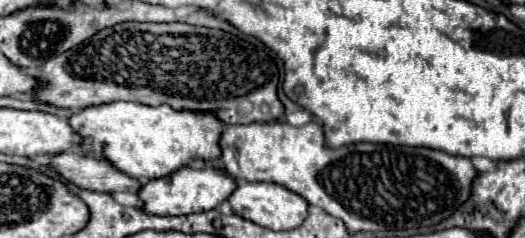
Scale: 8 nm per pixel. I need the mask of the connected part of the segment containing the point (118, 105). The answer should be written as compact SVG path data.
M112 102L106 106L90 106L82 112L76 112L70 118L70 124L84 138L82 150L98 152L124 174L138 178L138 180L146 180L146 182L170 176L182 166L188 166L192 160L218 160L222 154L220 136L224 130L224 122L214 112L174 110L166 104L152 108L152 106L142 106L136 102Z

